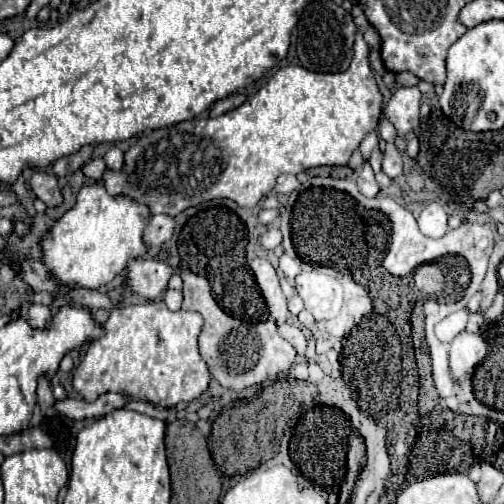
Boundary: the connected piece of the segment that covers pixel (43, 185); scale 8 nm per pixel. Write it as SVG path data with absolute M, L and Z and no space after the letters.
M36 171L32 177L30 177L30 187L34 191L34 195L44 201L48 207L58 207L62 205L62 193L60 193L60 187L58 187L58 179L50 173L42 173L42 171Z

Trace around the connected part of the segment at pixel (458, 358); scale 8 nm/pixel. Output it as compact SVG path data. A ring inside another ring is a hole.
M464 331L454 337L450 347L450 373L456 381L464 381L466 375L472 375L478 363L488 353L488 343L482 333L470 333ZM468 343L472 343L472 349L468 349Z

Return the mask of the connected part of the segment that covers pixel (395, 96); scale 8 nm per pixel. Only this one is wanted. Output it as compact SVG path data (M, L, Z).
M398 87L394 89L384 115L396 127L398 135L410 133L418 125L418 109L420 109L420 91L418 87Z

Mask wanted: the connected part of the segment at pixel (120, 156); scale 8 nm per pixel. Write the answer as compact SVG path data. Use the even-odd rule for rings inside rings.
M110 147L102 159L106 161L108 169L120 169L124 163L124 153L118 147Z

